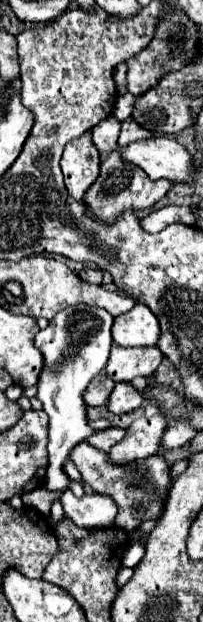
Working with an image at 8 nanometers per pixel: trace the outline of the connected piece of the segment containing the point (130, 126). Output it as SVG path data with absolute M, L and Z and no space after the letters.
M128 117L126 121L122 121L122 131L120 131L120 139L118 139L118 145L120 149L136 139L146 139L152 137L153 134L150 131L140 127L132 117Z

